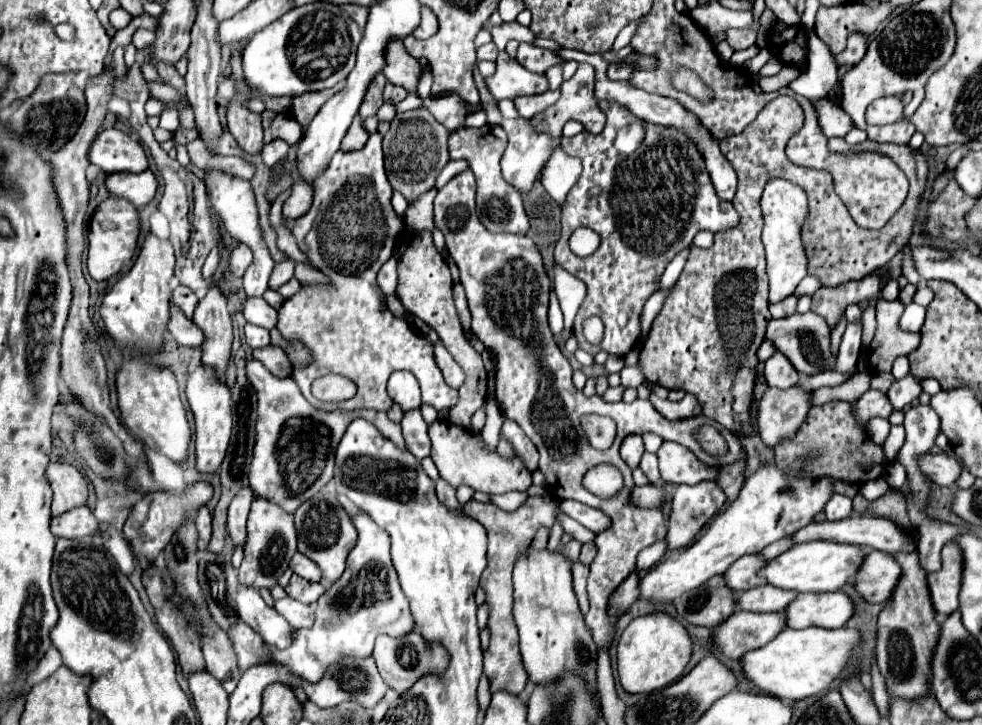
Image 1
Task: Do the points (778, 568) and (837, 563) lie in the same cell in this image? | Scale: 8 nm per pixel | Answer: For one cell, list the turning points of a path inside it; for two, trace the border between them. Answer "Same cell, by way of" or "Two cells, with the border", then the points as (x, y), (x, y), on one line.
Same cell, by way of (807, 563)

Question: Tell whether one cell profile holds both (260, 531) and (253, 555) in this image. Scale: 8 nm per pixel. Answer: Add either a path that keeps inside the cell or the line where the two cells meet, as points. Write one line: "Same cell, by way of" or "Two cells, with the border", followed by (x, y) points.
Same cell, by way of (260, 543)

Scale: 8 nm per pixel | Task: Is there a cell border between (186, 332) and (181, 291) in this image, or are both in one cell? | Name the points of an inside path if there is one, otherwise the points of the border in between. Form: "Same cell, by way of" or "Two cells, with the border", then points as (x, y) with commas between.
Two cells, with the border (171, 305), (178, 306), (178, 308), (182, 310), (182, 312), (188, 318), (192, 319)

